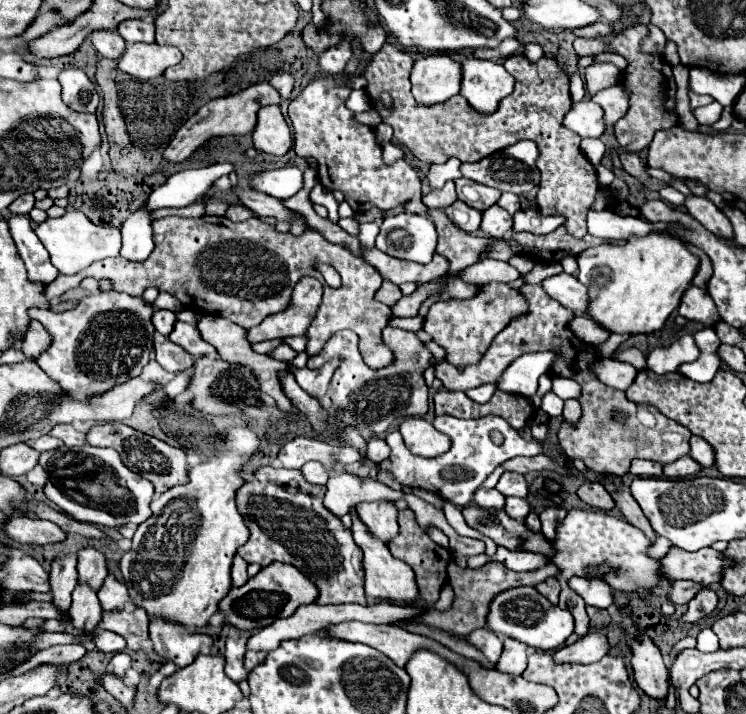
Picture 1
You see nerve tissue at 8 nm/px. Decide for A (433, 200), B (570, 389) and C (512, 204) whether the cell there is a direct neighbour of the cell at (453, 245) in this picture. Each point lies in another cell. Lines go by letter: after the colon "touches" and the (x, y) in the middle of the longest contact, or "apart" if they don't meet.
A: touches (437, 208)
B: apart
C: apart

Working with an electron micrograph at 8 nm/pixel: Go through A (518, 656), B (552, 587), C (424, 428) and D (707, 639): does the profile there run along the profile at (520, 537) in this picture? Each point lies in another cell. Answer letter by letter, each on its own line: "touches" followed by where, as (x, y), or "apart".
A: apart
B: apart
C: apart
D: apart

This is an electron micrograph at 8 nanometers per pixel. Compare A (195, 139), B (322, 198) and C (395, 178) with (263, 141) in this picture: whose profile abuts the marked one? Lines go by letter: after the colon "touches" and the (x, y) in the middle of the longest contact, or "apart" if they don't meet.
A: touches (257, 112)
B: apart
C: touches (292, 138)

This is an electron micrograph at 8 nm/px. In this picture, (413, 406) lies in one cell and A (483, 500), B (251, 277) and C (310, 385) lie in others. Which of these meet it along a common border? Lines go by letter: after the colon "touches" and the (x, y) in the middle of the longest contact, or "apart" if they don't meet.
A: apart
B: touches (359, 347)
C: touches (323, 364)

